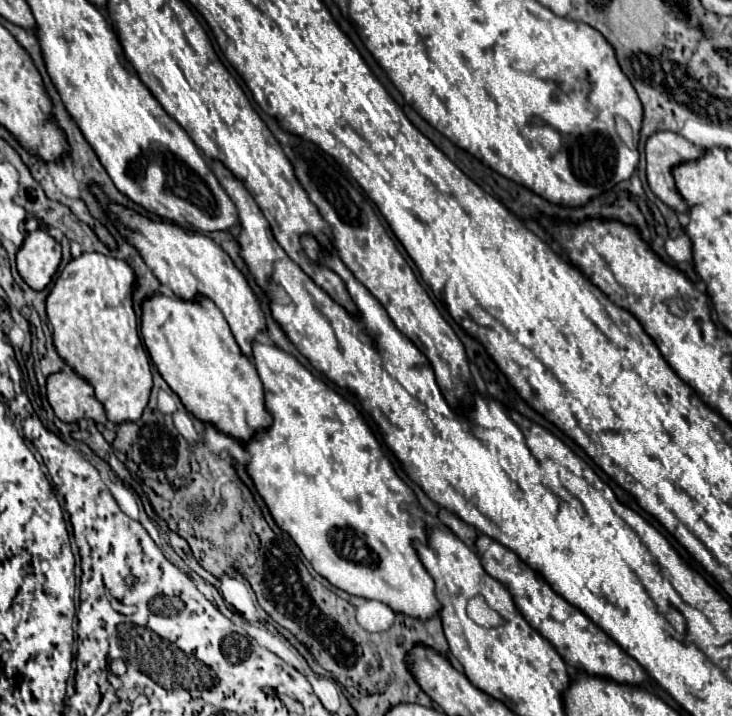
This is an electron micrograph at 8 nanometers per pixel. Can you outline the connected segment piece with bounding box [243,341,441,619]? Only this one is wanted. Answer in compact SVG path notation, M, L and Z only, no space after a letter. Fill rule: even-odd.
M253 341L253 361L263 383L265 409L273 423L243 443L243 449L249 453L245 469L275 523L289 533L313 569L345 593L377 599L395 613L419 619L439 613L441 605L435 597L435 583L411 543L413 539L427 539L423 511L413 491L397 477L393 465L383 455L363 415L277 345Z

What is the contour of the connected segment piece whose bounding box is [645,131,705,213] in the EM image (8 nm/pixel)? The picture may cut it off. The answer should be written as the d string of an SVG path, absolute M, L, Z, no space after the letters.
M659 131L655 135L651 135L647 139L645 145L645 153L647 153L647 179L649 179L649 187L653 189L653 193L671 209L687 213L689 211L689 203L681 197L681 193L675 187L675 179L673 179L673 169L681 163L689 163L689 161L697 161L699 157L705 155L703 147L697 147L693 143L689 143L687 139L683 139L681 135L673 133L673 131Z

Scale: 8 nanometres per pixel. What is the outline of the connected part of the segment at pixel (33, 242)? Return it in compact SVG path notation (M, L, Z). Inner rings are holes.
M45 229L27 233L17 249L17 271L23 281L37 291L49 285L59 263L61 245Z

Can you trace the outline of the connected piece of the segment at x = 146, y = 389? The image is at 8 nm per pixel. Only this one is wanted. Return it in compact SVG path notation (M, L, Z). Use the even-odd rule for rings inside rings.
M83 253L65 265L47 295L47 319L53 331L55 351L79 377L83 377L95 389L95 397L103 405L107 419L117 425L123 421L137 421L141 417L153 387L149 357L137 333L137 317L131 297L133 281L133 269L125 261L101 253Z

